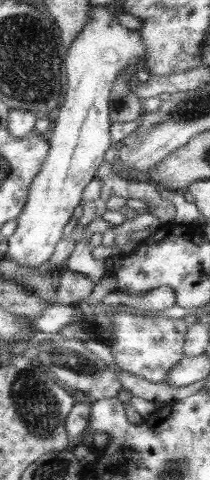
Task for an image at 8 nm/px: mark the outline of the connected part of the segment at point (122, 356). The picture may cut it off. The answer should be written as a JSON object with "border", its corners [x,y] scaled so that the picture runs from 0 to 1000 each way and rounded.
{"border":[[[543,646],[538,650],[505,648],[514,669],[524,669],[524,690],[505,690],[476,683],[476,679],[457,673],[452,675],[452,665],[443,665],[429,658],[429,652],[405,648],[400,656],[386,658],[376,667],[395,667],[405,663],[405,669],[419,673],[419,694],[438,694],[448,698],[438,704],[457,706],[467,715],[486,715],[486,719],[510,719],[524,727],[524,735],[533,740],[533,748],[543,748],[543,760],[571,773],[590,773],[590,777],[619,777],[619,781],[643,781],[648,785],[671,785],[676,790],[695,790],[705,794],[719,794],[724,798],[771,798],[795,790],[795,777],[800,771],[843,754],[857,752],[857,746],[871,742],[871,706],[876,706],[876,696],[886,694],[895,671],[881,665],[814,665],[814,663],[700,663],[686,658],[652,658],[648,654],[633,654],[629,650],[590,646]]]}

